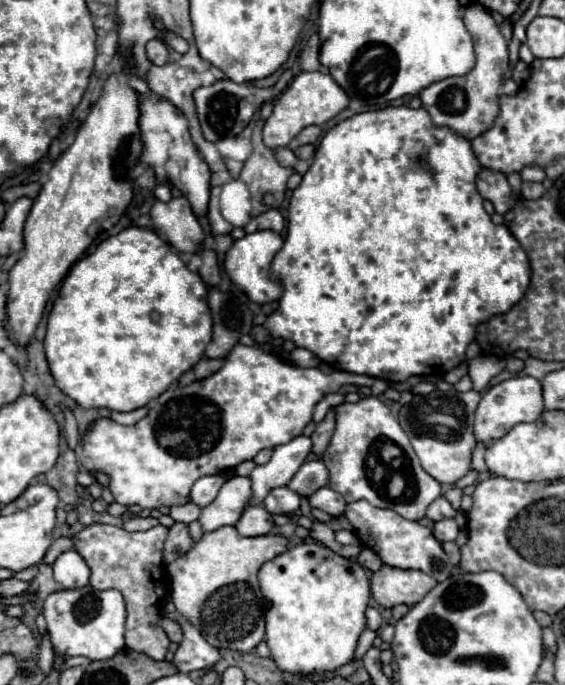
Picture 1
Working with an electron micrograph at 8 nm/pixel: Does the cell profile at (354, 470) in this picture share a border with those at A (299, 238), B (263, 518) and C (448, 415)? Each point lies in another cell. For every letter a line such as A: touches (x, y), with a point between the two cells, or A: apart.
A: touches (383, 379)
B: apart
C: touches (417, 455)

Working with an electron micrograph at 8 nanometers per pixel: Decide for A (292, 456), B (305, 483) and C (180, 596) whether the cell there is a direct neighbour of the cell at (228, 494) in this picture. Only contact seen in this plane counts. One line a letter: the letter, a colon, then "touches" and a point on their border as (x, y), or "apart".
A: touches (251, 490)
B: apart
C: touches (218, 527)

